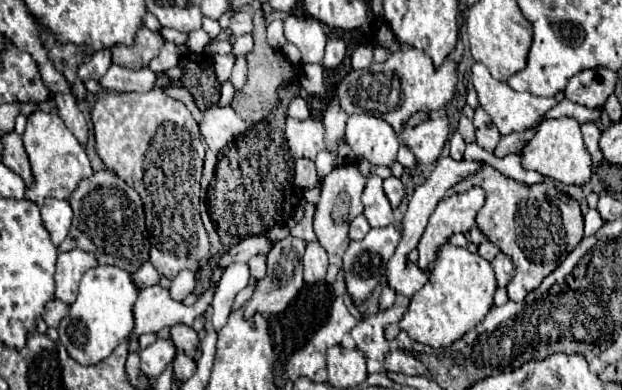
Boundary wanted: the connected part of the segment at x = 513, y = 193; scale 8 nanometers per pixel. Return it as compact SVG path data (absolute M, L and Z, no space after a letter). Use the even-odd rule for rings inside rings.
M488 164L482 166L474 178L458 182L454 190L466 192L474 186L480 186L486 193L485 204L476 216L476 226L492 244L514 260L516 274L508 284L508 296L510 300L524 300L524 296L538 288L540 282L554 272L560 262L582 242L584 218L580 206L570 196L562 196L562 192L556 190L550 180L526 186L506 178Z

